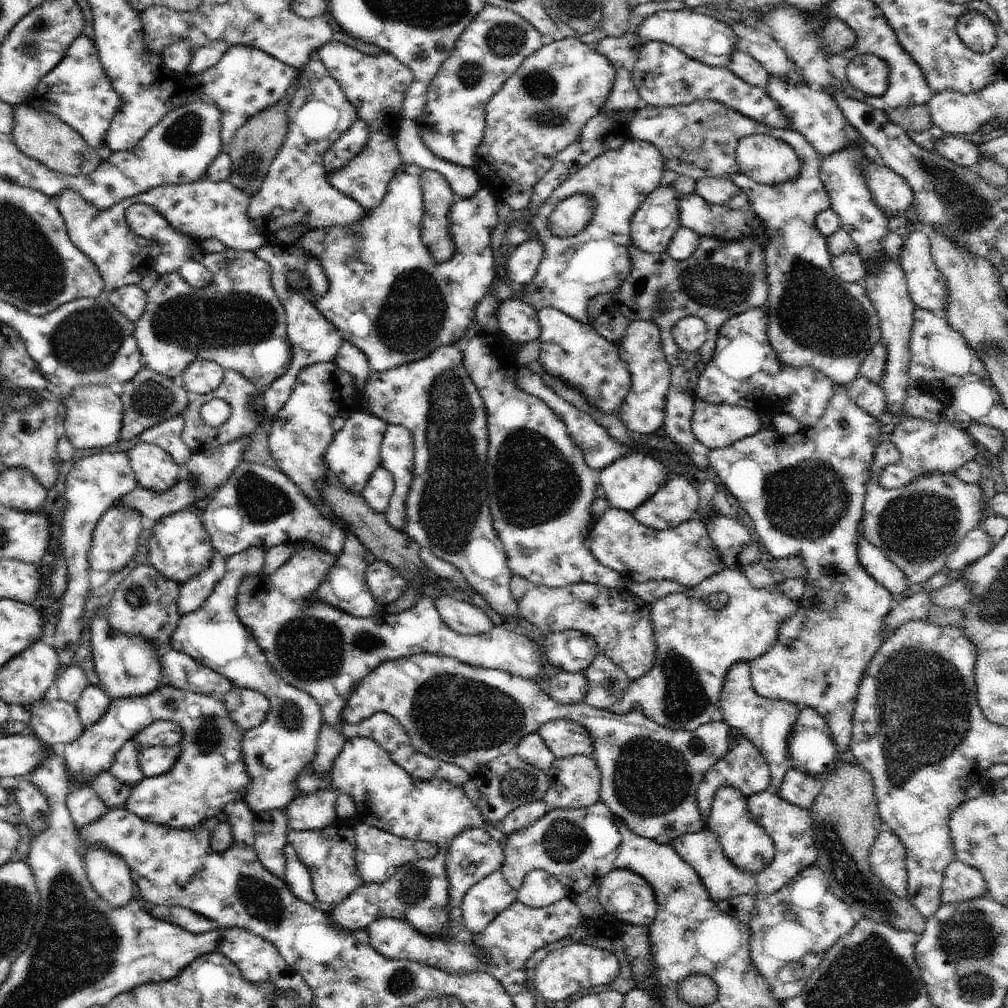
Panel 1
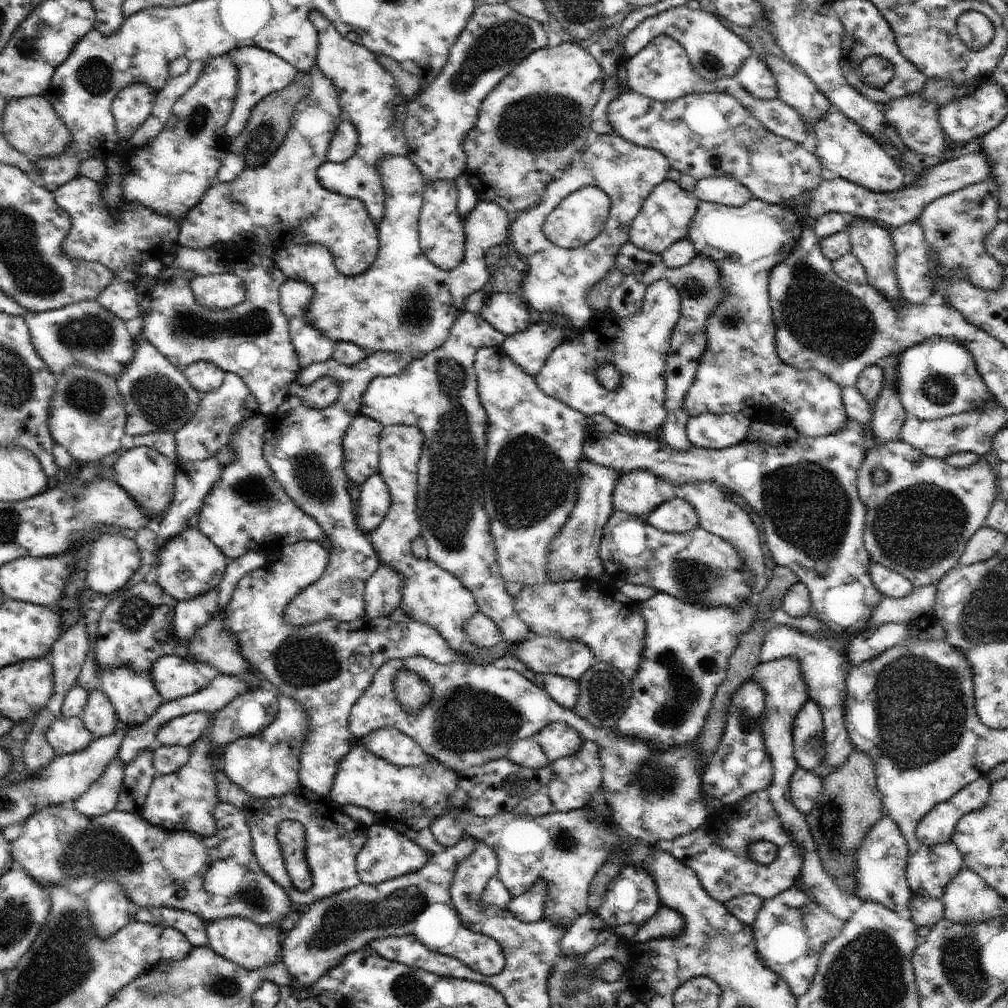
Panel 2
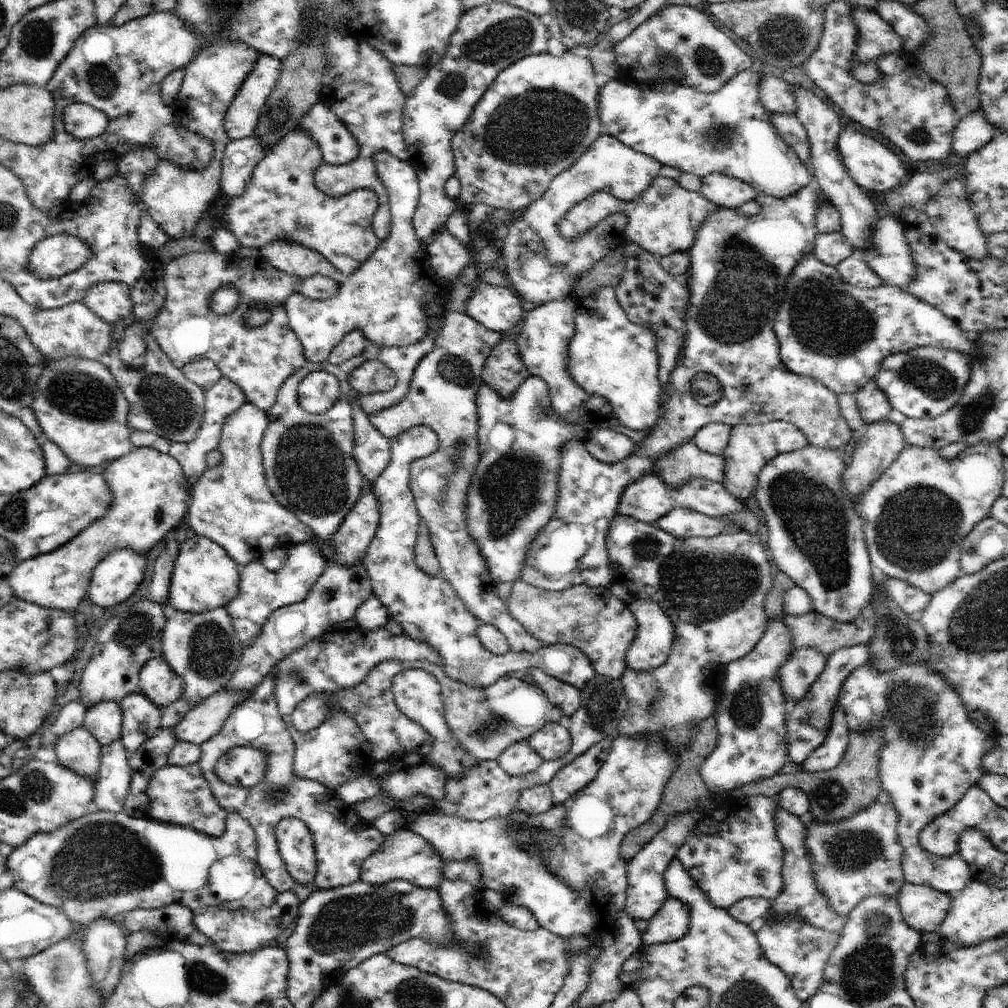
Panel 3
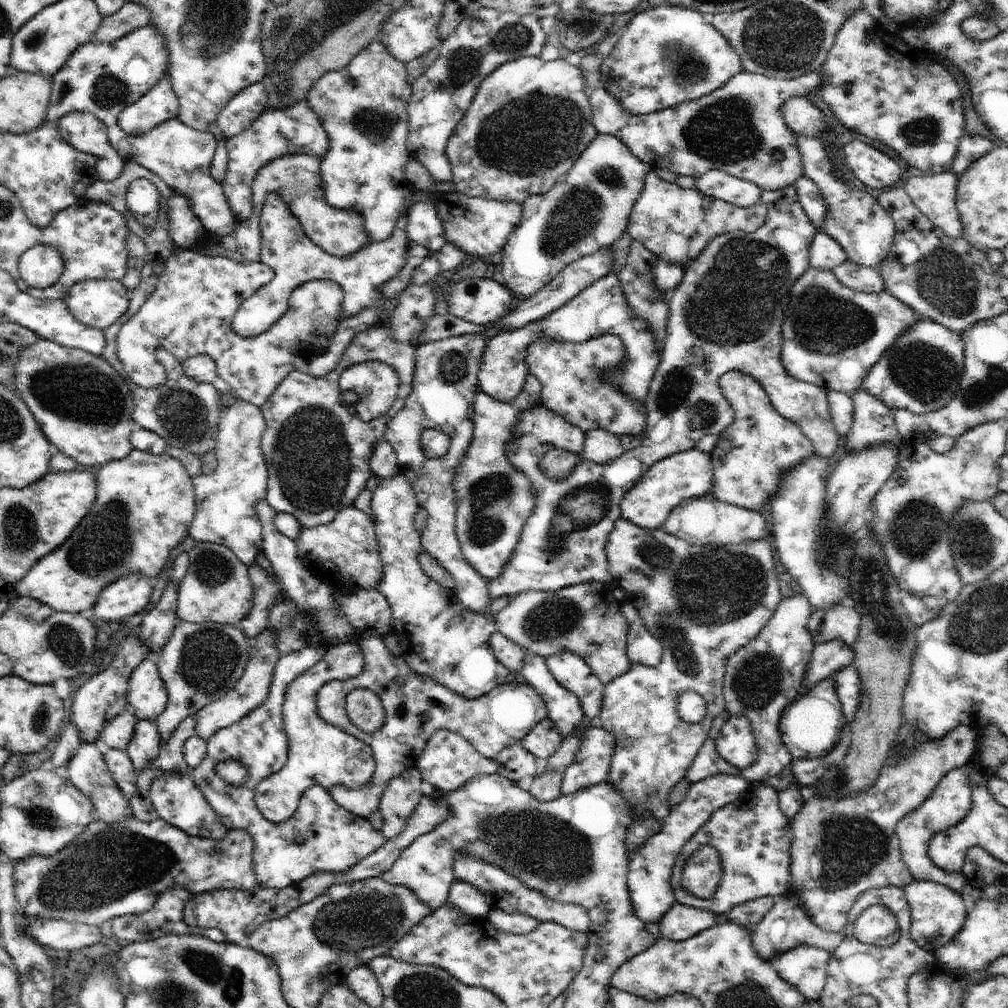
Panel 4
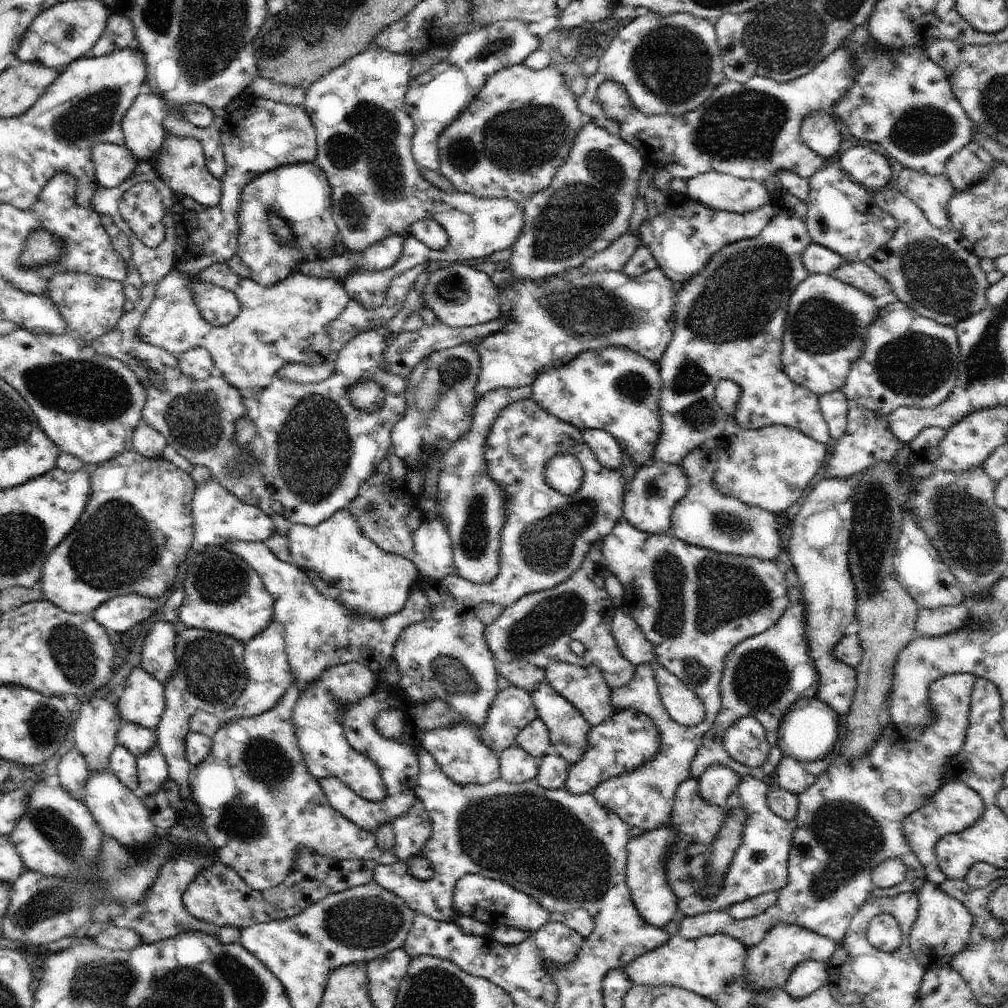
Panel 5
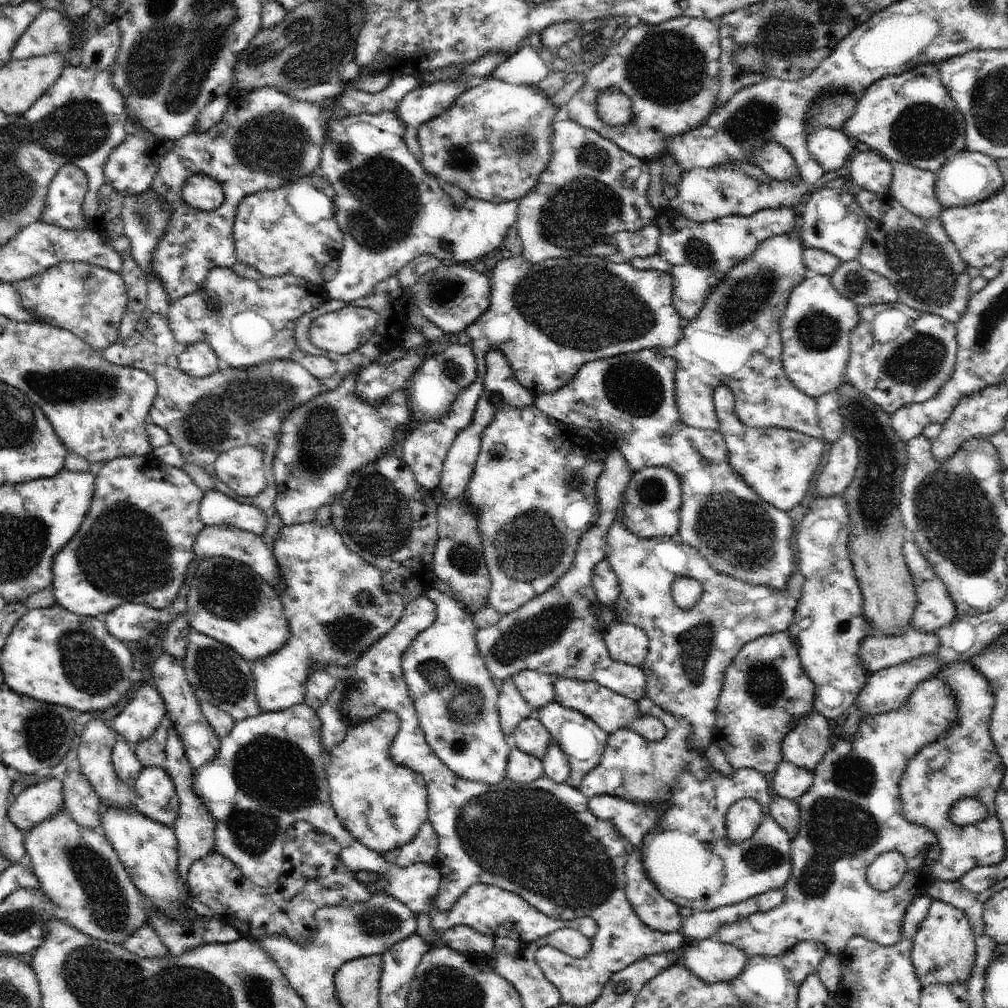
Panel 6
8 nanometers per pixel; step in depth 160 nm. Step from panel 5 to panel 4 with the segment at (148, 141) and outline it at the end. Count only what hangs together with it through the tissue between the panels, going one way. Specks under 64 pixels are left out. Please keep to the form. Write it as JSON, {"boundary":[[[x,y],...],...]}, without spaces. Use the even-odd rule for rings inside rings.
{"boundary":[[[168,78],[151,88],[142,98],[125,108],[118,117],[118,126],[126,134],[139,137],[168,119],[181,118],[179,98]]]}

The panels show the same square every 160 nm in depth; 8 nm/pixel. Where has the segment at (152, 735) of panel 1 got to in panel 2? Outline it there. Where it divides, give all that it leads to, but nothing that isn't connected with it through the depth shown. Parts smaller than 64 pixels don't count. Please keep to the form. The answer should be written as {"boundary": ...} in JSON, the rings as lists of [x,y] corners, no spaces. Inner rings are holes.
{"boundary":[[[192,712],[183,716],[178,716],[166,722],[156,734],[155,746],[182,746],[188,747],[194,744],[206,728],[212,725],[210,716],[215,714],[208,712]]]}

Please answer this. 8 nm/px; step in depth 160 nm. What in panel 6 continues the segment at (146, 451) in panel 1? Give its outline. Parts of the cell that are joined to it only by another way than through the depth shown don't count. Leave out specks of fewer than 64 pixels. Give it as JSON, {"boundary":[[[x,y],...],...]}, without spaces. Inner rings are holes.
{"boundary":[[[147,455],[118,457],[112,459],[110,462],[104,463],[104,466],[95,476],[95,493],[92,497],[88,512],[86,513],[86,518],[84,518],[84,522],[80,525],[76,536],[73,536],[70,542],[54,557],[51,587],[53,588],[57,604],[63,606],[70,612],[85,617],[102,617],[124,603],[138,603],[160,610],[169,609],[176,602],[180,588],[184,586],[186,572],[188,572],[190,562],[196,558],[193,546],[196,537],[205,527],[205,524],[199,517],[200,501],[204,498],[204,495],[200,487],[182,469],[167,465],[165,462],[154,460]]]}

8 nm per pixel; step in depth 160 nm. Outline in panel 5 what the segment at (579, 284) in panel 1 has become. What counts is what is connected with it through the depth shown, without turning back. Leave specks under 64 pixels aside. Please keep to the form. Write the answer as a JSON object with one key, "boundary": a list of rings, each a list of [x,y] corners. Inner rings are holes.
{"boundary":[[[585,120],[566,160],[544,190],[522,203],[522,230],[509,258],[510,269],[517,279],[539,281],[580,267],[586,259],[606,250],[629,230],[634,200],[640,193],[639,180],[645,167],[636,147]]]}

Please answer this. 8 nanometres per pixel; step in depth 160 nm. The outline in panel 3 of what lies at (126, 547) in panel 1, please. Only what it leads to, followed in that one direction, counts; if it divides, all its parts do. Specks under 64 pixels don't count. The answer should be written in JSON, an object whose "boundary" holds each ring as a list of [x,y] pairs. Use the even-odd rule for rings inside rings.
{"boundary":[[[132,549],[112,551],[93,570],[87,596],[100,608],[128,603],[146,574],[146,557]]]}

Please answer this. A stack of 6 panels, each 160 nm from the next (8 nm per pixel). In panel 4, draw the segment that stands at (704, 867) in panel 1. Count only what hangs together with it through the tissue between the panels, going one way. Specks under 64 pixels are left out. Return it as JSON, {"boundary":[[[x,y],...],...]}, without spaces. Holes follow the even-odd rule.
{"boundary":[[[750,785],[736,800],[715,810],[712,816],[680,849],[671,874],[675,902],[725,915],[736,905],[760,898],[784,896],[790,886],[792,822],[779,809],[778,793],[771,785]],[[711,844],[721,854],[723,881],[711,899],[699,899],[682,886],[682,873],[688,857],[700,846]]]}

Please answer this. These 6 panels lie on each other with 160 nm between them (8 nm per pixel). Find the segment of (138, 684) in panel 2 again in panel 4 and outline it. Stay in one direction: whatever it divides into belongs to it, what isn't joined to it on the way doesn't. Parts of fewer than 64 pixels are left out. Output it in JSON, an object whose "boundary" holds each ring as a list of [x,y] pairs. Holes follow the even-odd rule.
{"boundary":[[[139,720],[126,750],[137,773],[152,766],[159,757],[160,747],[161,740],[156,722]]]}

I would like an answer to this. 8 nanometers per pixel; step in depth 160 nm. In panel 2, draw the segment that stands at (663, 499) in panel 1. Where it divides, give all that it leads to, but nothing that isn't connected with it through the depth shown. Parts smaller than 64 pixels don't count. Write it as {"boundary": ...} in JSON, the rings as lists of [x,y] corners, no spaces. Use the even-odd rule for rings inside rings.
{"boundary":[[[672,498],[656,510],[652,510],[645,521],[649,526],[668,533],[690,532],[699,528],[699,516],[694,506],[684,498]]]}

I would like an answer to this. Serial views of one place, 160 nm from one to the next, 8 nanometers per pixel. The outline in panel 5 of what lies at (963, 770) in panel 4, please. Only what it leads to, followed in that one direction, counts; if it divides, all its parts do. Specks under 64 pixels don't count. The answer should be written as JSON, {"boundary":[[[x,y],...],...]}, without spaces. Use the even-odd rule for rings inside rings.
{"boundary":[[[948,781],[940,787],[932,800],[924,807],[916,809],[903,820],[903,829],[906,840],[916,853],[918,860],[925,868],[928,880],[935,885],[942,884],[947,876],[942,872],[937,861],[935,846],[937,842],[946,835],[961,833],[971,827],[984,812],[985,804],[982,797],[962,781]]]}

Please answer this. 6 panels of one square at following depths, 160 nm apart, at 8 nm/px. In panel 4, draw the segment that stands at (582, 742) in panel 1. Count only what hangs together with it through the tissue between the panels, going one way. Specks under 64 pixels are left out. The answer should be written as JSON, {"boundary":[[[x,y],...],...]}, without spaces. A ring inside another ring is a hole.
{"boundary":[[[548,717],[541,720],[520,742],[528,752],[538,758],[550,758],[562,744],[563,736]]]}

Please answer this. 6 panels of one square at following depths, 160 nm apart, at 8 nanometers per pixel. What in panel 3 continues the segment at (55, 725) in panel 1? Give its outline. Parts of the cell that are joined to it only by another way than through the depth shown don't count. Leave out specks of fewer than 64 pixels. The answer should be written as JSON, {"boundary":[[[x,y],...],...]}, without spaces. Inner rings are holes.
{"boundary":[[[83,727],[66,733],[55,746],[59,765],[81,777],[91,779],[94,784],[99,777],[101,750],[98,740]]]}

